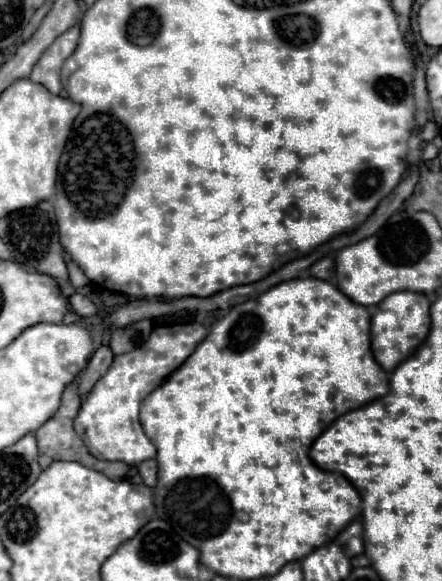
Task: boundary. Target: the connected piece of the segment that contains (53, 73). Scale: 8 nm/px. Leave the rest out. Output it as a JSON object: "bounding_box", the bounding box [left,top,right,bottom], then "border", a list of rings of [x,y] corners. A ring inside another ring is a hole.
{"bounding_box":[31,26,79,94],"border":[[[71,26],[67,32],[55,38],[55,42],[41,54],[39,62],[33,66],[31,80],[43,84],[51,94],[59,94],[61,84],[61,66],[75,52],[79,44],[79,26]]]}

